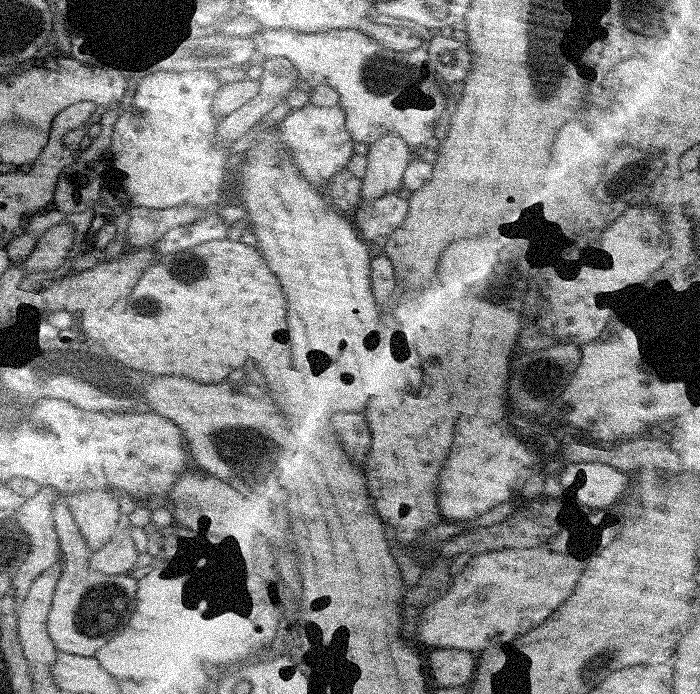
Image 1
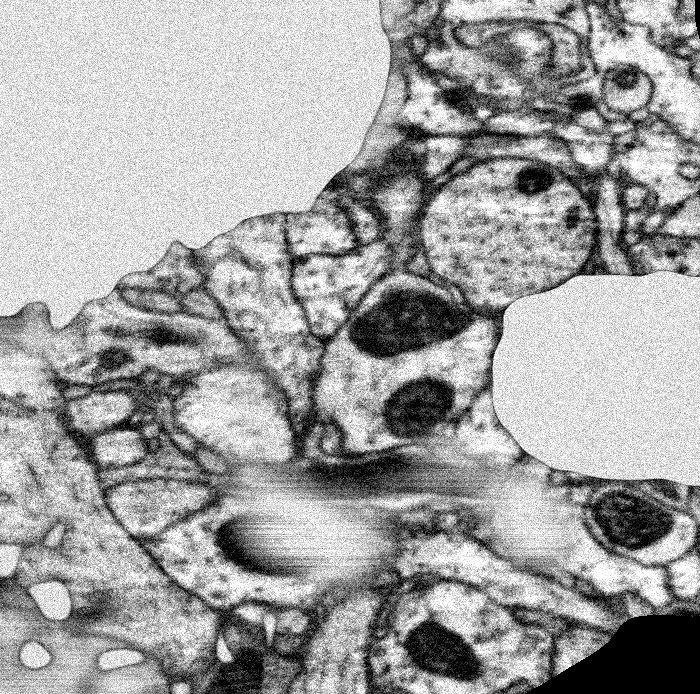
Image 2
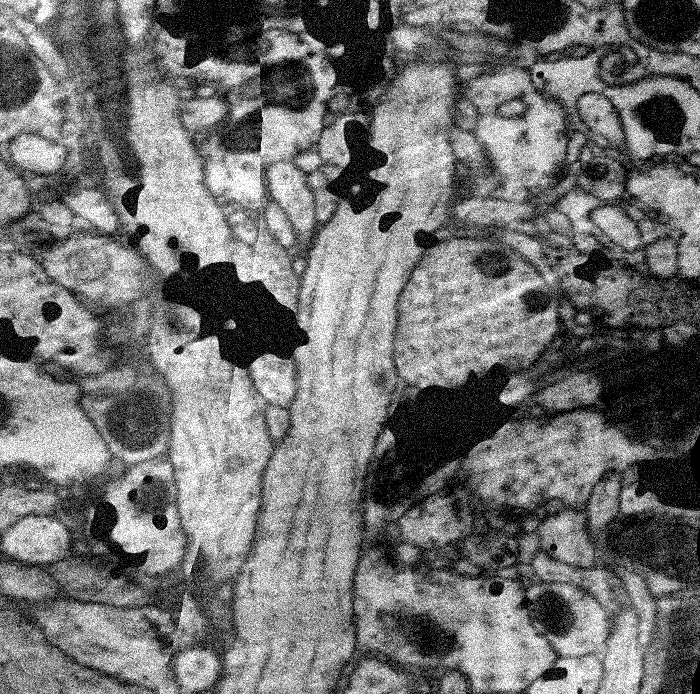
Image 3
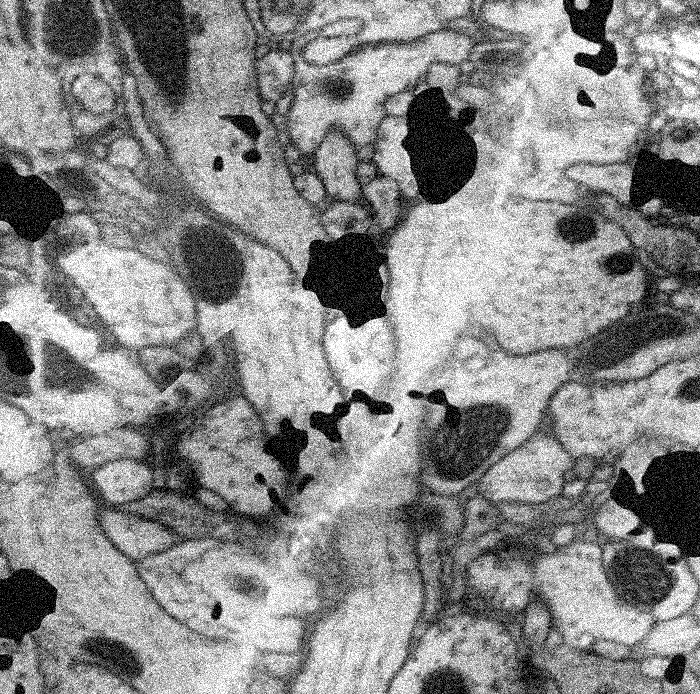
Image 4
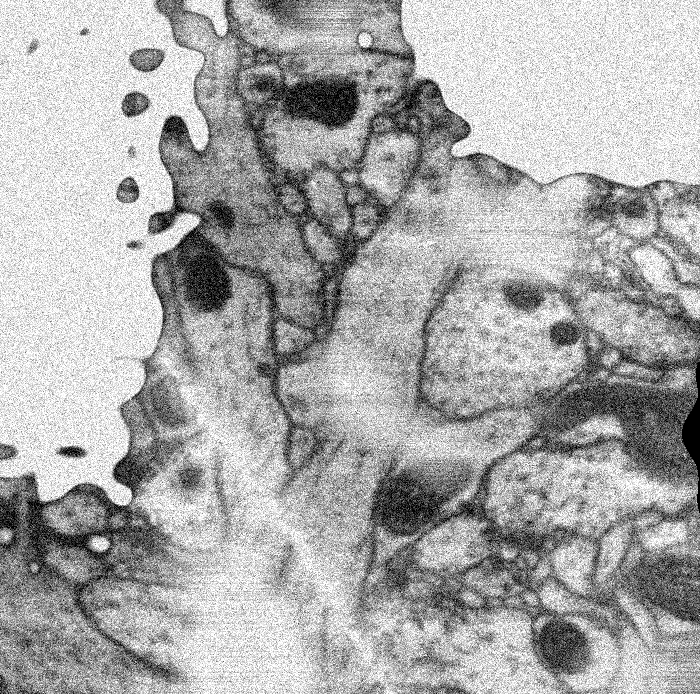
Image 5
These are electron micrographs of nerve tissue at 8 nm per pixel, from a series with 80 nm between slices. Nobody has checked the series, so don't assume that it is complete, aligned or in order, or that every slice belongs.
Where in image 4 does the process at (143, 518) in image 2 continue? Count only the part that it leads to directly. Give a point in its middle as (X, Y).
(138, 538)

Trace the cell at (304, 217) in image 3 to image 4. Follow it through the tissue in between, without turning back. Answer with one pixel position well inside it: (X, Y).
(337, 162)

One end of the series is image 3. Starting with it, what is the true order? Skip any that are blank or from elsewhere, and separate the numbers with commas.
3, 5, 1, 4, 2

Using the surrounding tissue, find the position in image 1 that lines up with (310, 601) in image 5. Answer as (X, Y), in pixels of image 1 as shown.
(363, 569)

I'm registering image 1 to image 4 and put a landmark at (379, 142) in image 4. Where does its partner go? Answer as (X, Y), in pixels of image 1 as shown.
(342, 132)

